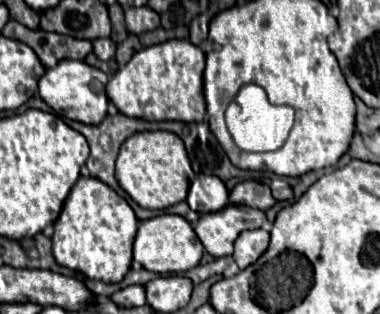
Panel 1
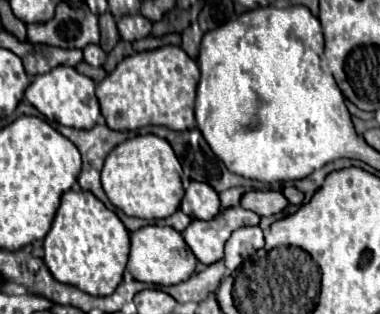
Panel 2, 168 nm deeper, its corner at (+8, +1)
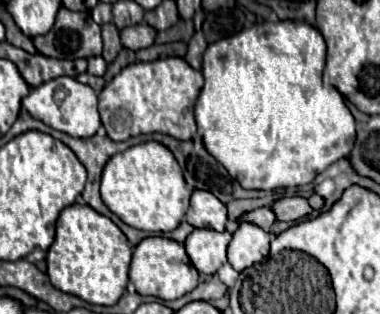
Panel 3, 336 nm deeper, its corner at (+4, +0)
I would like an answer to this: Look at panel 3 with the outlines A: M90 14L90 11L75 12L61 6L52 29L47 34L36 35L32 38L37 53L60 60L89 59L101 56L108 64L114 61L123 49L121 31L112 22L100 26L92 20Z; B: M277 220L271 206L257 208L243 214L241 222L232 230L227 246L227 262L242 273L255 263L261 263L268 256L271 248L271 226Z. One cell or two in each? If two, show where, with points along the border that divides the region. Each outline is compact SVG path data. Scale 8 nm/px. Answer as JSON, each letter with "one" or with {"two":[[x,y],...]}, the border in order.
{"A":{"two":[[101,26],[102,41],[101,55]]},"B":{"two":[[241,221],[255,223],[268,232]]}}

